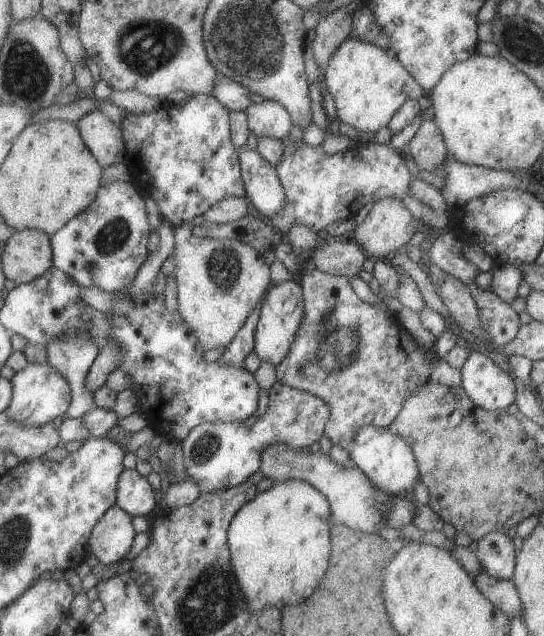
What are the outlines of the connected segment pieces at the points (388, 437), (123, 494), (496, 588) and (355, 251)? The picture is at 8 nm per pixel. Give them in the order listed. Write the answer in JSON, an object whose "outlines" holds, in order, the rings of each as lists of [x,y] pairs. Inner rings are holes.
{"outlines":[[[[360,427],[353,438],[349,455],[355,462],[354,466],[364,472],[380,492],[387,495],[404,497],[403,494],[413,492],[414,486],[421,480],[413,450],[393,427]]],[[[125,468],[117,484],[117,505],[134,516],[148,515],[156,505],[154,489],[136,468]]],[[[483,568],[473,577],[482,594],[503,610],[511,619],[513,616],[523,614],[523,606],[519,592],[512,580],[498,580],[490,576]]],[[[340,236],[316,248],[313,260],[319,271],[348,278],[359,276],[367,258],[363,248],[353,239]]]]}

